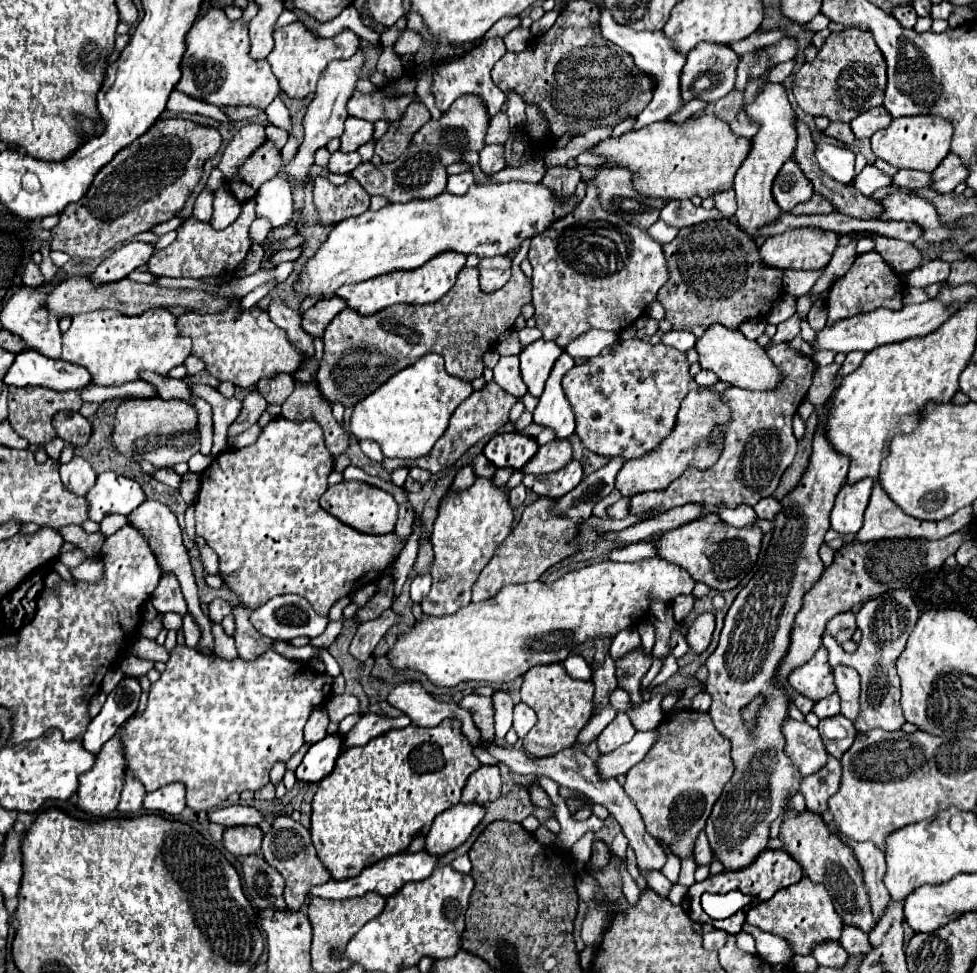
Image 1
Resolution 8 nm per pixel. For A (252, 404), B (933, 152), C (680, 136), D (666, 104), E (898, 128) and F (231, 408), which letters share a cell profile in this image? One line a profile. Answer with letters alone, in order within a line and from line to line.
A
B E
C
D
F

